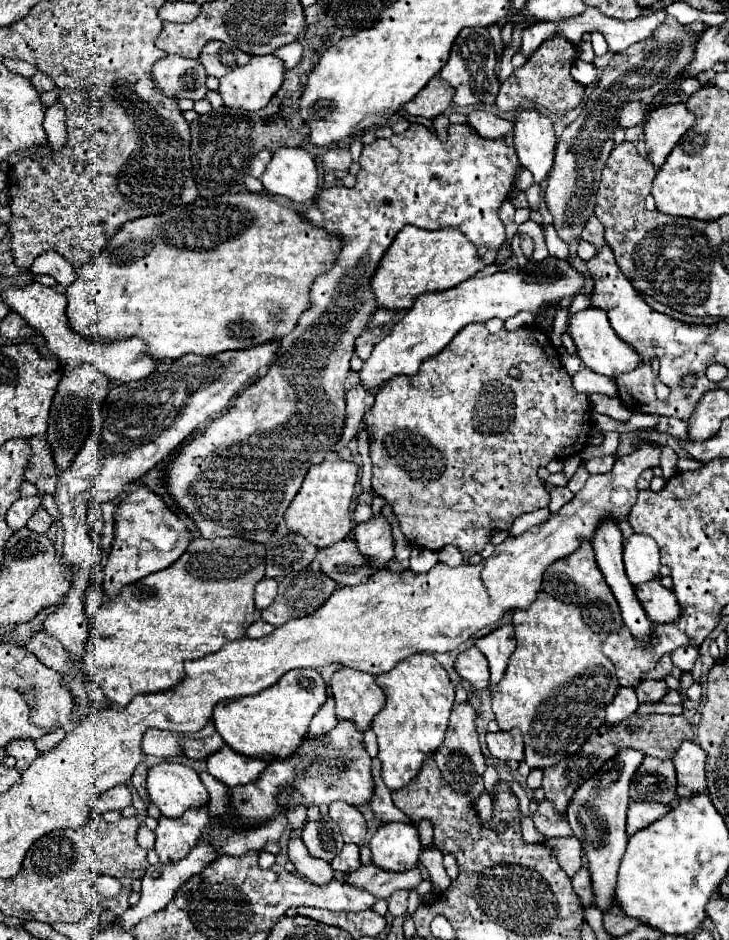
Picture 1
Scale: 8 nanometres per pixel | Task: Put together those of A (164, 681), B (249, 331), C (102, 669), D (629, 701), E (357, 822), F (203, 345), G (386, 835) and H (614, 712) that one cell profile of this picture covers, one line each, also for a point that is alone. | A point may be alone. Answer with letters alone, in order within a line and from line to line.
A C
B F
D H
E
G

